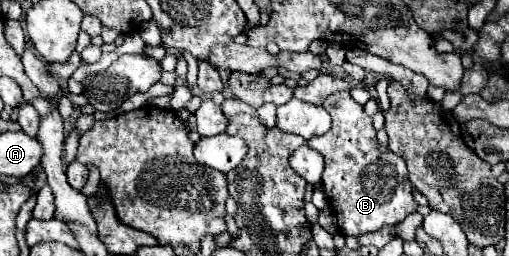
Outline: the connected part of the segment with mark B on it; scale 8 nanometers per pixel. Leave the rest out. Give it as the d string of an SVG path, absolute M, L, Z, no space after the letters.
M337 92L323 102L323 108L331 114L333 126L327 134L311 138L307 144L321 152L325 158L323 190L329 206L337 216L337 226L343 236L361 236L377 232L383 226L403 222L417 210L413 198L413 186L407 180L405 160L393 154L387 146L381 146L375 138L371 118L365 114L349 92Z

